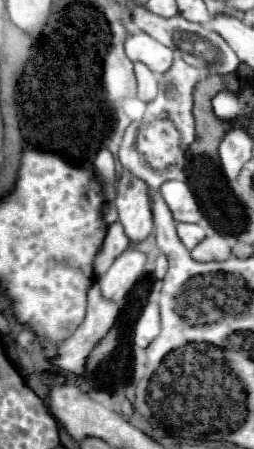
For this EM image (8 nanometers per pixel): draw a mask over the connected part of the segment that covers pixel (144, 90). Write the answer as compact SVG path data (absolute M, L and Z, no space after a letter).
M135 63L135 75L137 75L137 85L139 85L139 99L141 101L151 101L157 95L157 75L143 63Z

